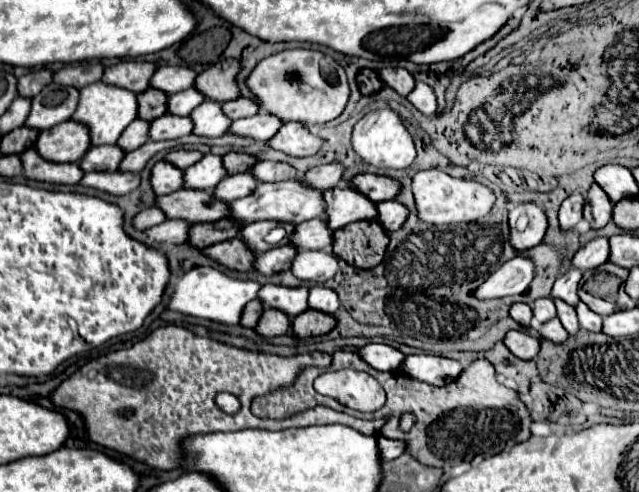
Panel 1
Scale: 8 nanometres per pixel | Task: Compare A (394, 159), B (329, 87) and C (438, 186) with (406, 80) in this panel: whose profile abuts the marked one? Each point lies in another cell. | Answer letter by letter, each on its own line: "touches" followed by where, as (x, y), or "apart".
A: apart
B: apart
C: apart

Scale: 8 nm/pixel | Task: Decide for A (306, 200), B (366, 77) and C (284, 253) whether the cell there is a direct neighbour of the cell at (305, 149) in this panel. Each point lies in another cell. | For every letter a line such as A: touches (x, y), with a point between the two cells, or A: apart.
A: apart
B: apart
C: apart

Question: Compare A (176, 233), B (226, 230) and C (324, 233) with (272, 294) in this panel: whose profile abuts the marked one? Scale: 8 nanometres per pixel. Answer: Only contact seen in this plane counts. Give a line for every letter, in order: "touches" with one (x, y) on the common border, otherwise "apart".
A: apart
B: apart
C: apart

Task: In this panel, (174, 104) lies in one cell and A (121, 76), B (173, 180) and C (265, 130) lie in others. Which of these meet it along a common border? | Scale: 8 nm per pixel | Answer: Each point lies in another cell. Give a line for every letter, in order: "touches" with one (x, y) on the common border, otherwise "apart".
A: apart
B: apart
C: apart

